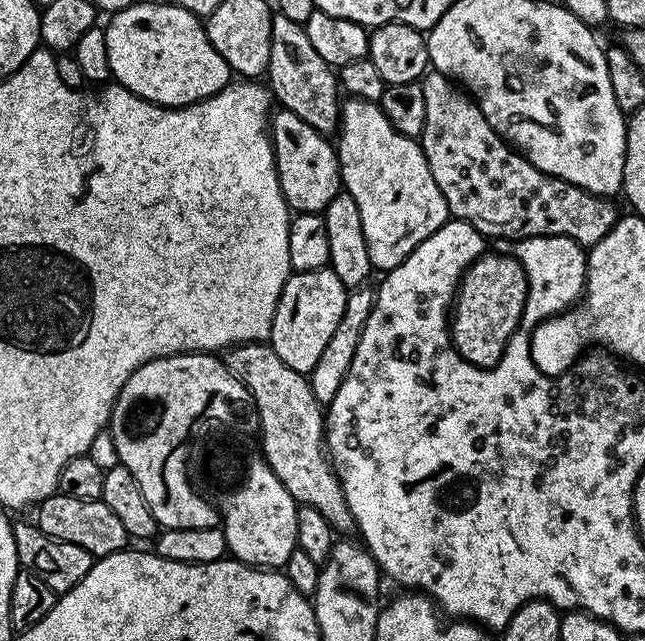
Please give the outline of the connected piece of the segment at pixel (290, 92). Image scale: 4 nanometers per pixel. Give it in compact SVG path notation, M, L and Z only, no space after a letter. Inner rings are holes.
M276 12L272 18L266 84L281 109L298 114L298 118L314 126L314 130L332 134L339 129L342 88L337 73L318 55L318 50L314 50L304 26L281 12Z

